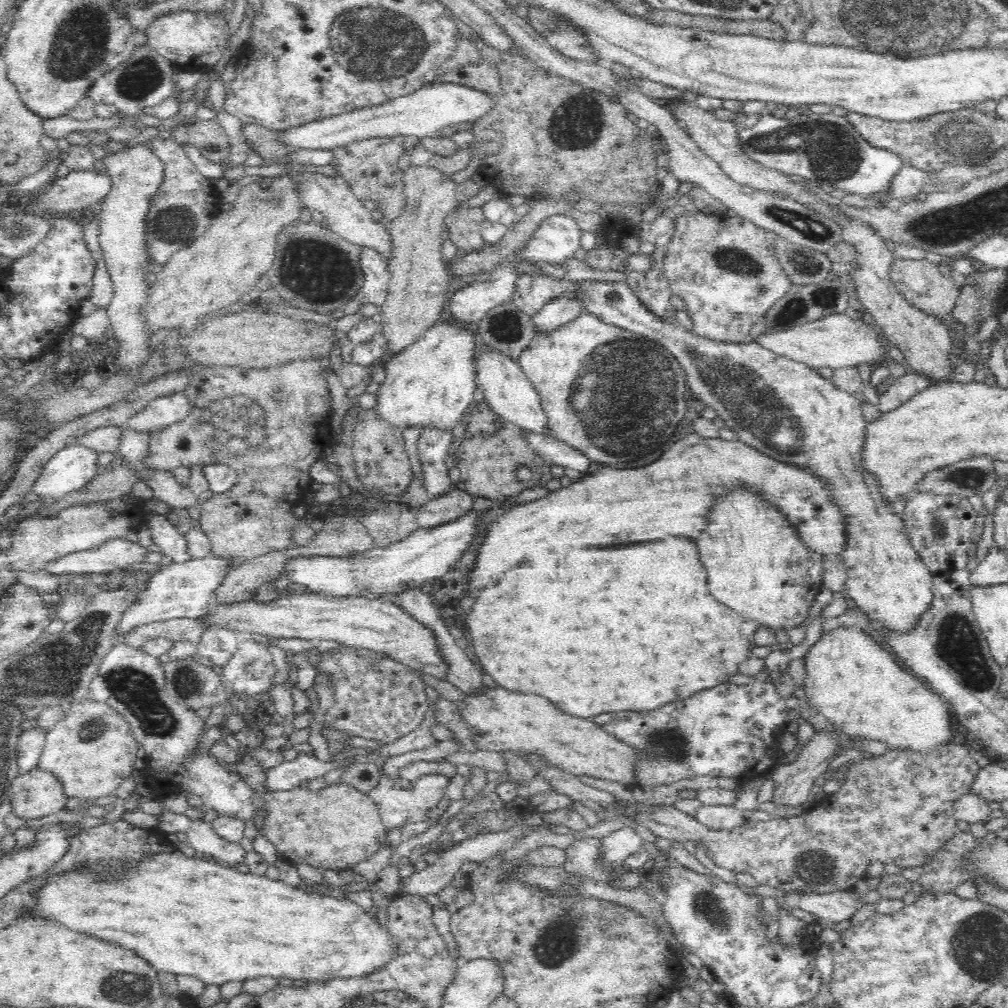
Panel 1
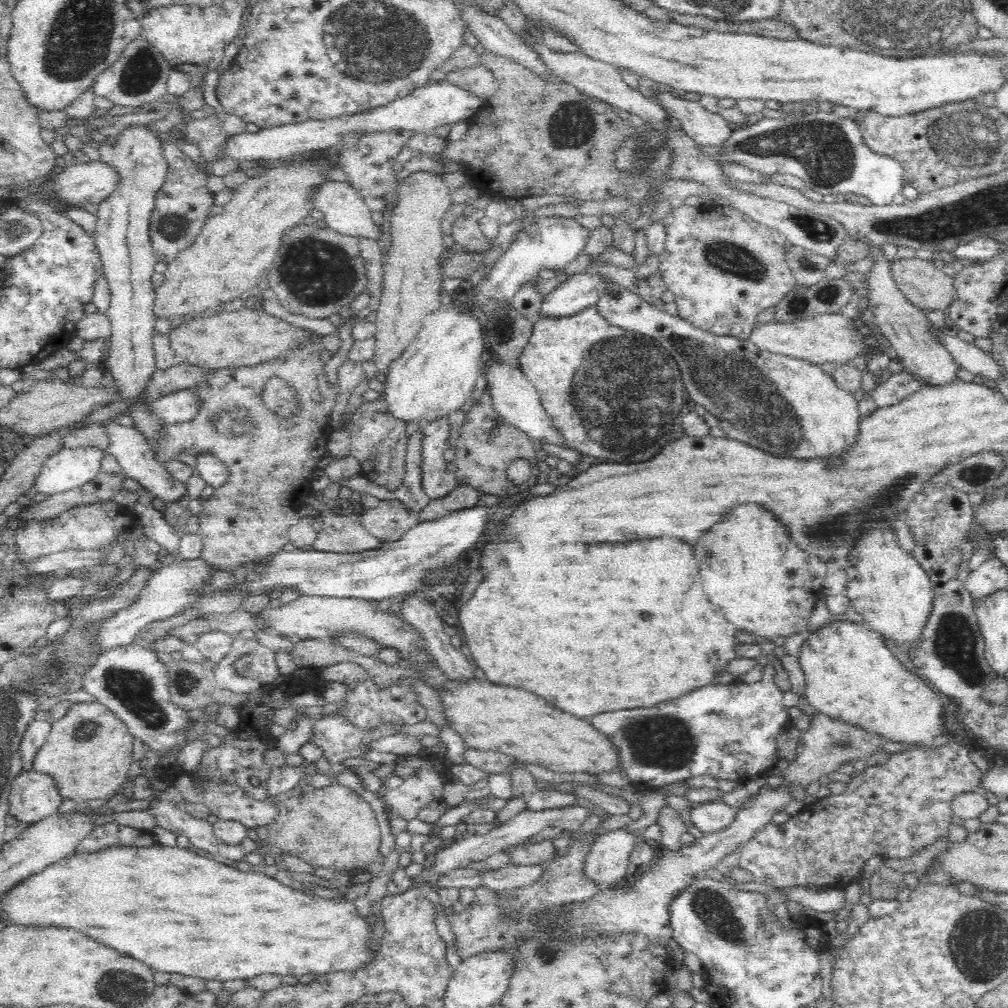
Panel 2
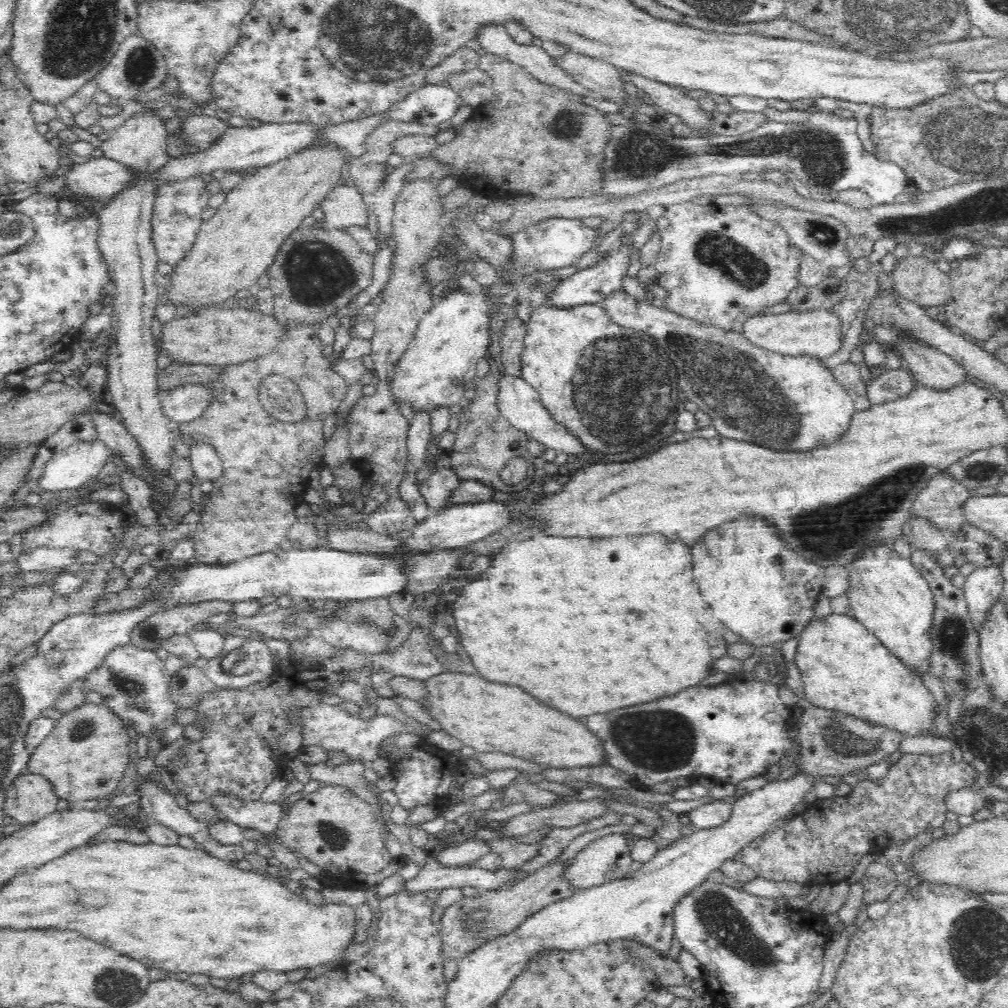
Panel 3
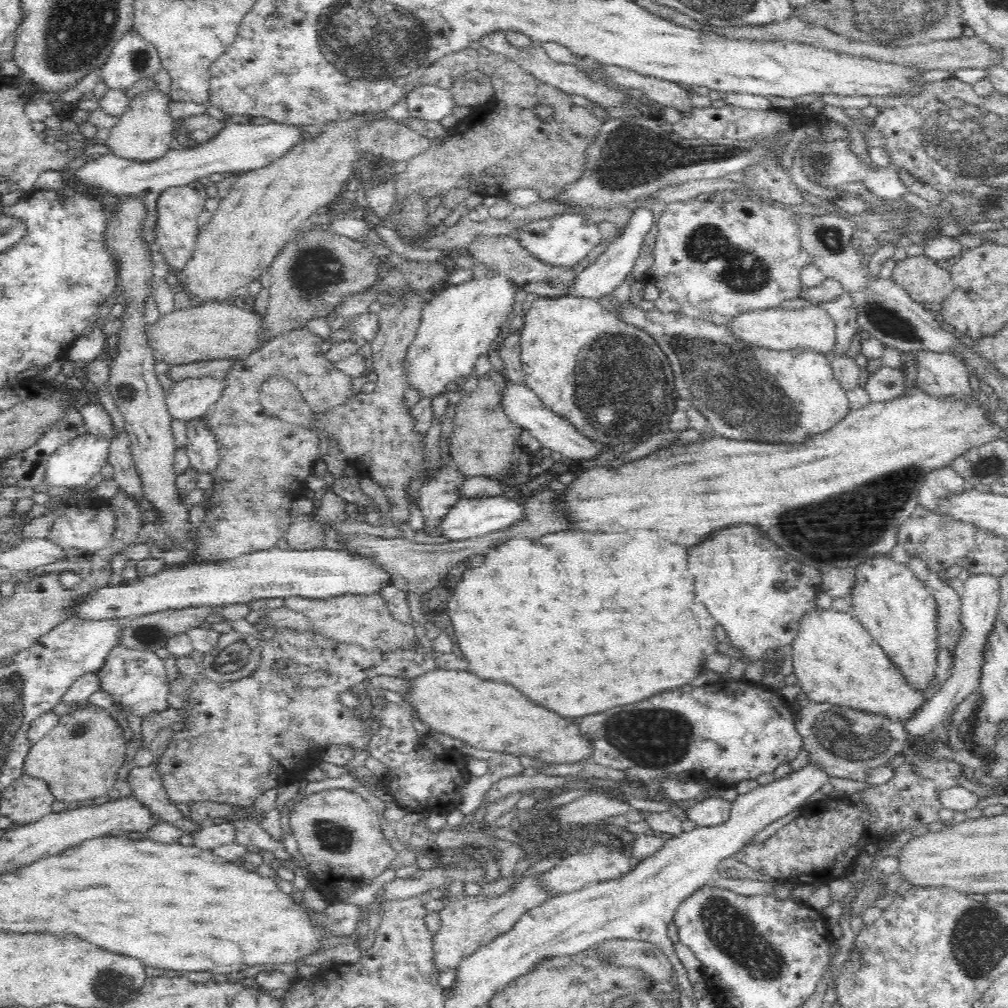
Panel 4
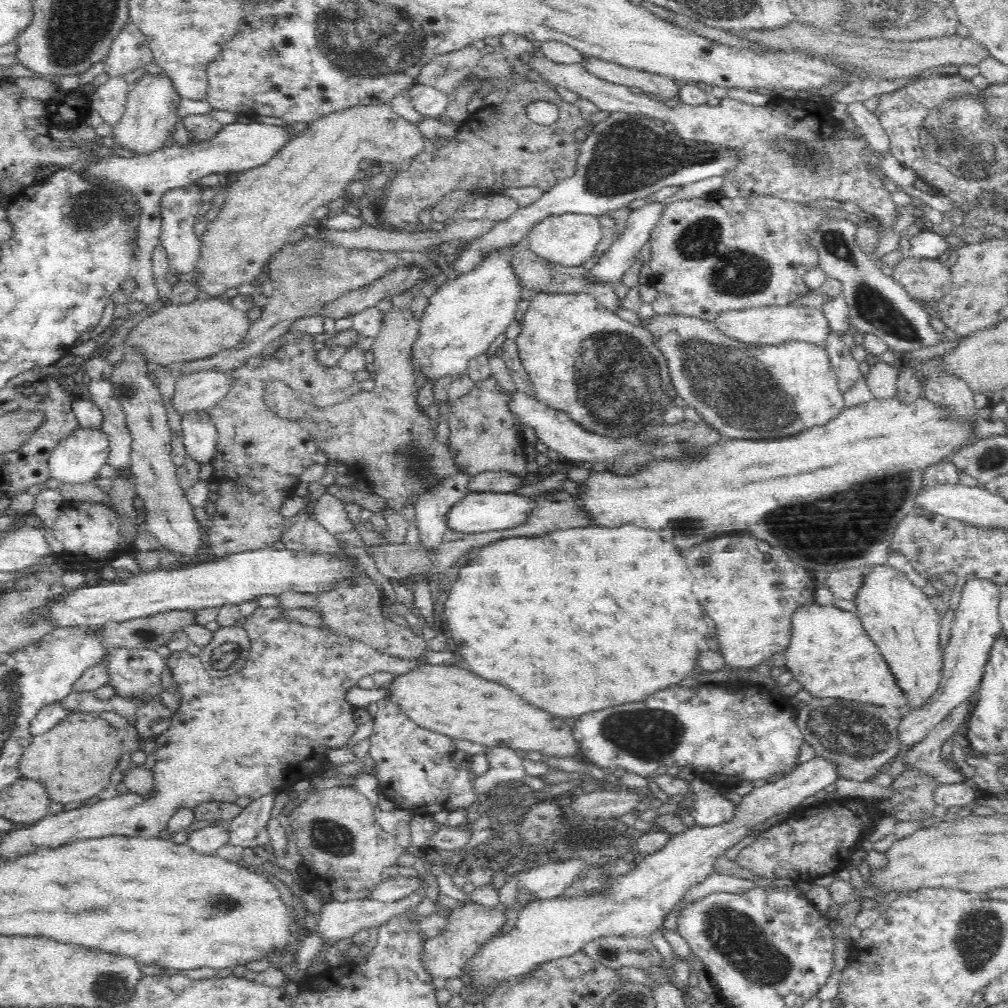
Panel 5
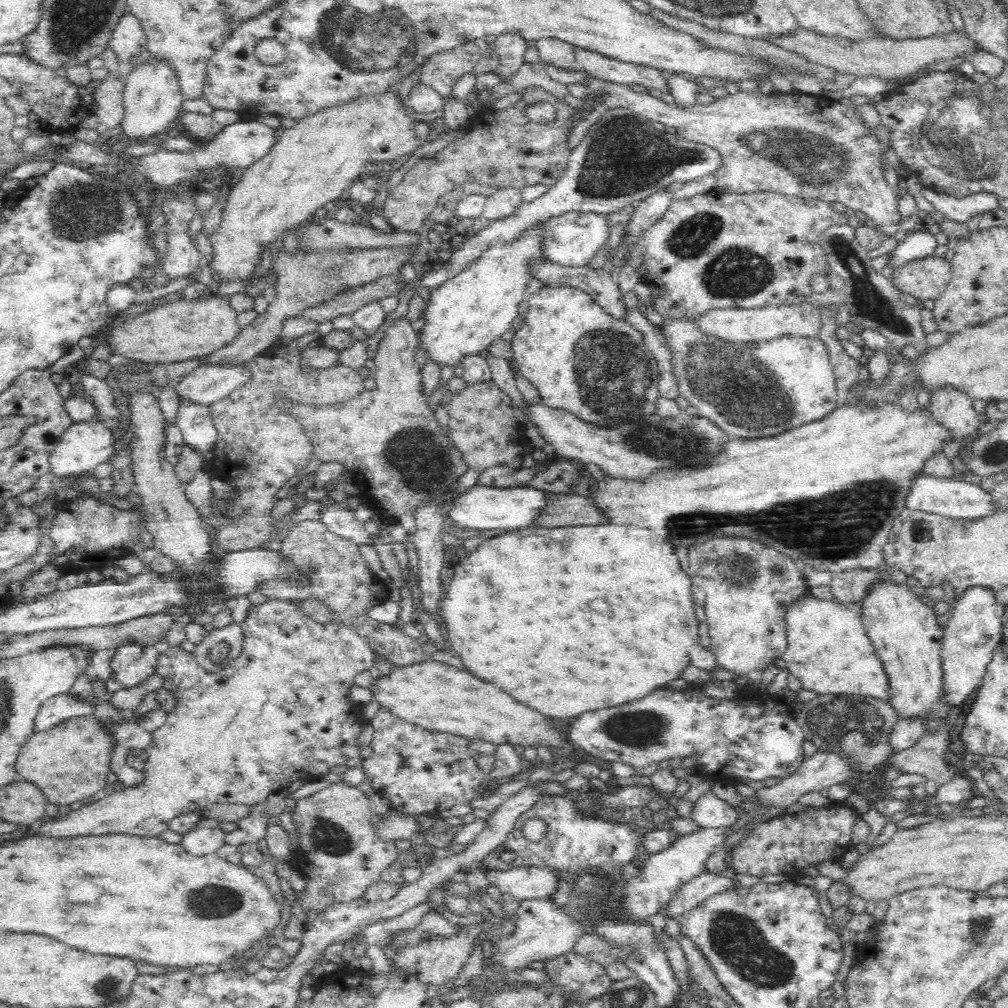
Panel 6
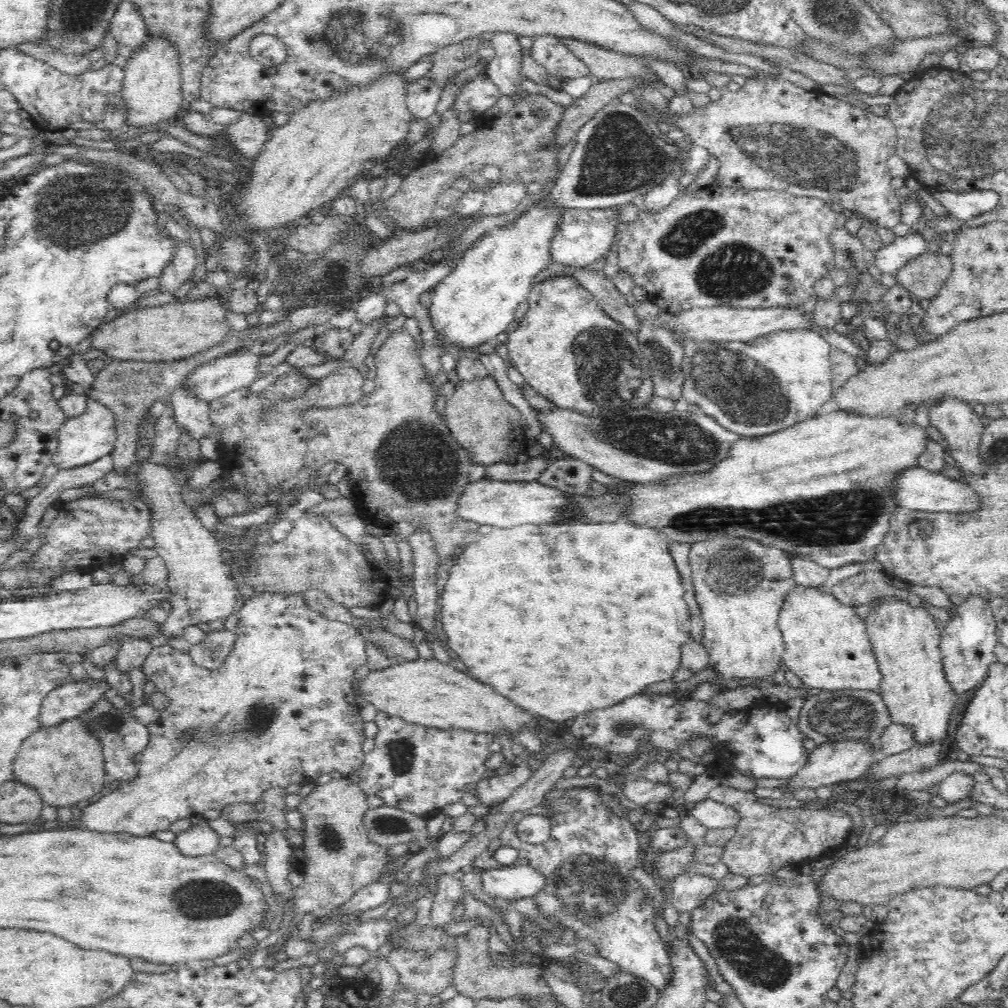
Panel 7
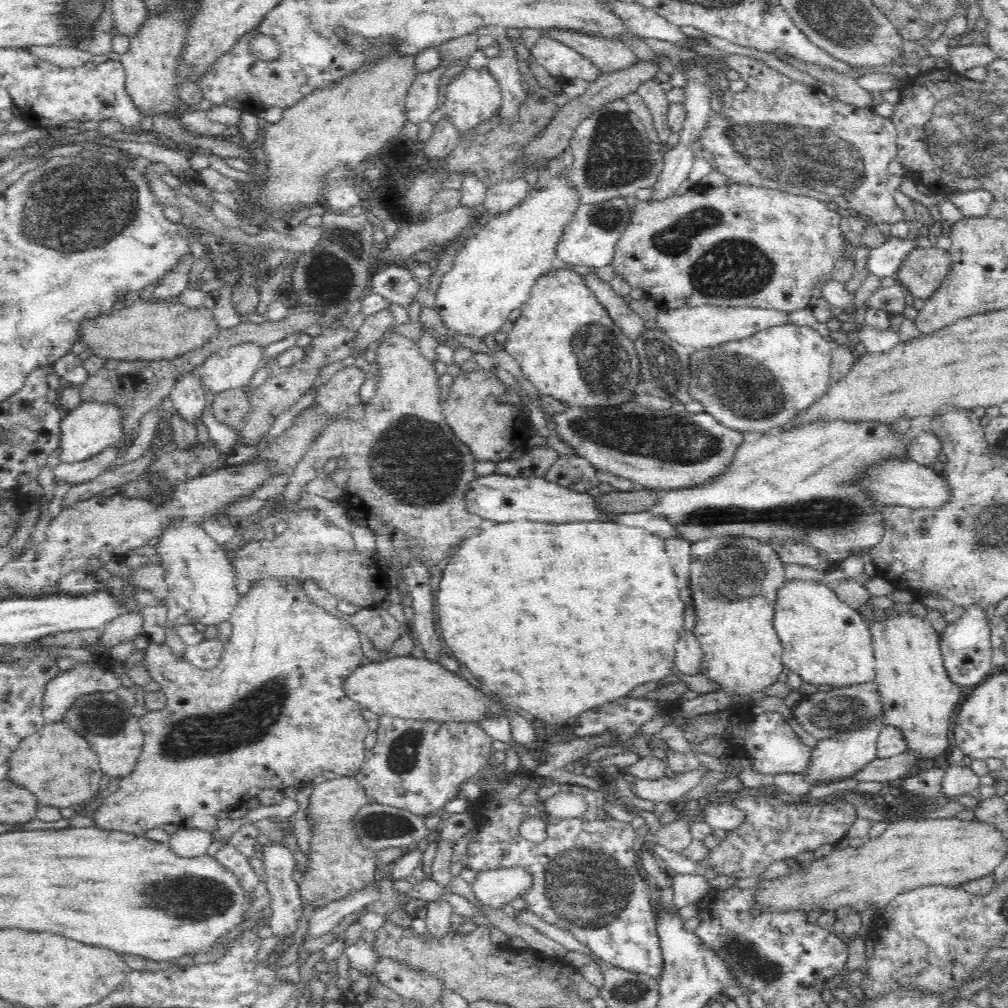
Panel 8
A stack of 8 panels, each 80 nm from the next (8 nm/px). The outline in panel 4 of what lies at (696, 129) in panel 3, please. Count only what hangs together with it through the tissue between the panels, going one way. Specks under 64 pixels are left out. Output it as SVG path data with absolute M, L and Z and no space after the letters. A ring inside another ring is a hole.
M600 64L599 66L605 66L610 81L614 81L614 84L624 85L630 90L634 88L640 90L652 105L660 109L676 108L681 114L692 114L696 107L690 99L689 89L675 82L661 81L618 66Z

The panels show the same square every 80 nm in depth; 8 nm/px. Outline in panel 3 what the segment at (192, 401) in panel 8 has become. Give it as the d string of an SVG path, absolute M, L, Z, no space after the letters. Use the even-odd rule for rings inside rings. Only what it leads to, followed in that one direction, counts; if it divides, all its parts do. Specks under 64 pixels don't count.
M210 445L191 447L189 457L196 480L208 480L208 482L215 484L224 477L225 469L222 459Z

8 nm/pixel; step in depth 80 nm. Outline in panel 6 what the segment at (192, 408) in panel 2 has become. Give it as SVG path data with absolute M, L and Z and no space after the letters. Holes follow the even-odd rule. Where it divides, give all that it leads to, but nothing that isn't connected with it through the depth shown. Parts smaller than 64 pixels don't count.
M200 364L186 374L174 390L180 402L209 408L227 398L237 386L244 384L248 377L247 372L243 370L243 364Z

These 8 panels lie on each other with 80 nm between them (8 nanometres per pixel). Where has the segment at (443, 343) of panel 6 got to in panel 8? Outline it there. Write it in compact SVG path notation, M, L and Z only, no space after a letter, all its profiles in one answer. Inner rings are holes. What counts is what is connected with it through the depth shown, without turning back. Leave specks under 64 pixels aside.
M565 172L550 178L540 190L530 191L529 196L508 213L500 214L492 218L476 233L467 234L463 246L457 252L451 266L441 278L437 292L435 293L434 308L438 316L446 325L446 328L458 336L464 338L488 338L499 332L500 328L510 320L510 312L521 308L529 299L532 286L536 279L558 264L556 243L561 237L564 225L572 218L574 210L580 205L577 200L577 192L565 179Z

